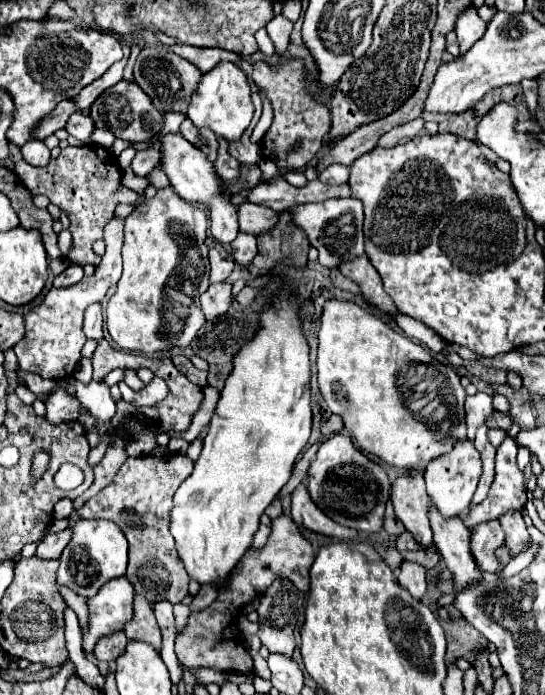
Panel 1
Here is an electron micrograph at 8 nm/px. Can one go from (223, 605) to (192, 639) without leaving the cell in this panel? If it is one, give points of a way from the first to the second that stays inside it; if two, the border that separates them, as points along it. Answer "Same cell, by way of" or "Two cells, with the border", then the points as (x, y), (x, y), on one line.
Same cell, by way of (209, 625)

